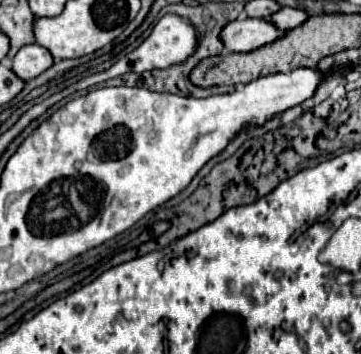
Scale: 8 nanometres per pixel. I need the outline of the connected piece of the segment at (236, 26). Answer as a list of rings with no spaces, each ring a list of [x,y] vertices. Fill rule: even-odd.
[[[253,17],[235,19],[221,31],[225,49],[237,51],[237,53],[255,51],[263,45],[269,45],[281,39],[281,35],[285,35],[285,31],[281,31],[269,19],[253,19]]]

